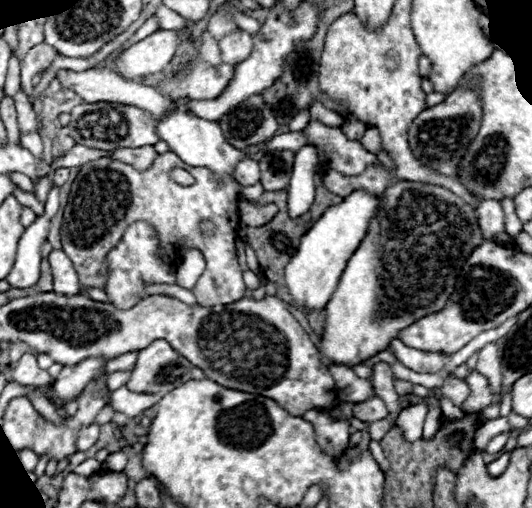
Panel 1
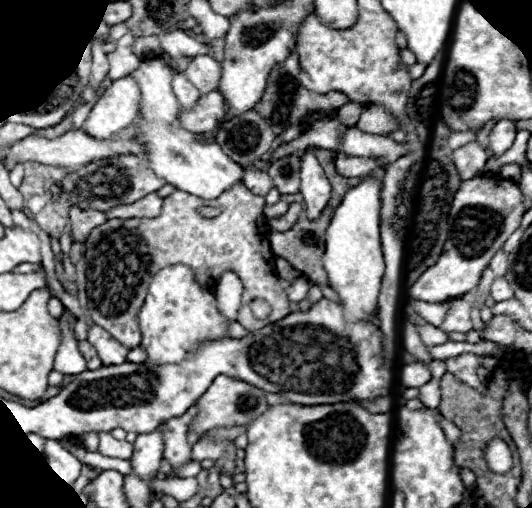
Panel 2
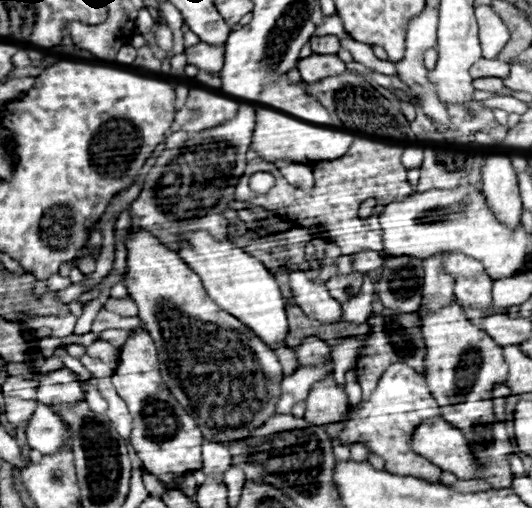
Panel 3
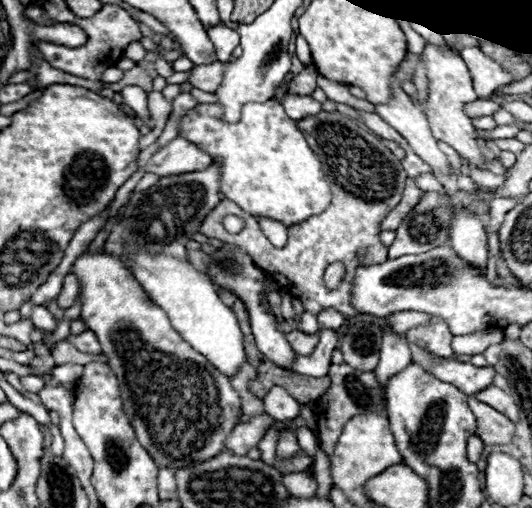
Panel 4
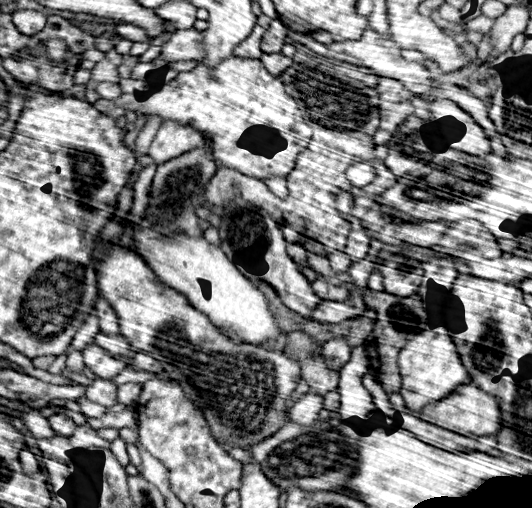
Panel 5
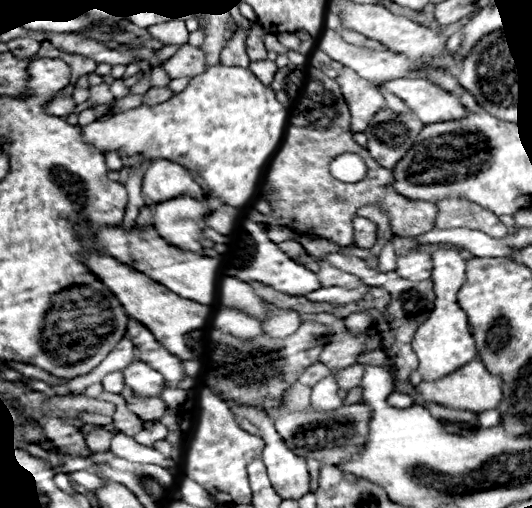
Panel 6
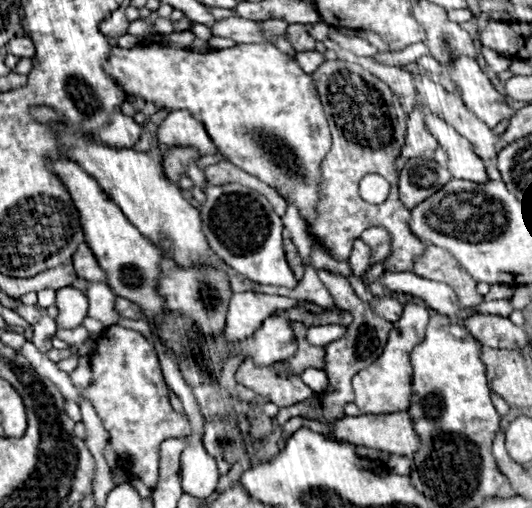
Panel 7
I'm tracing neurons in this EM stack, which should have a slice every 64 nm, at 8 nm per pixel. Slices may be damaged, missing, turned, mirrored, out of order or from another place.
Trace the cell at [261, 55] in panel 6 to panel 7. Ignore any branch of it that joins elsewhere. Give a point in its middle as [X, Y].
[300, 41]

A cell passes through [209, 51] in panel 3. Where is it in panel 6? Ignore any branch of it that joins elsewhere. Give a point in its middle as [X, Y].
[189, 60]

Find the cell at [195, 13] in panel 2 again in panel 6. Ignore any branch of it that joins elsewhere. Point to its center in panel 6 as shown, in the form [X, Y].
[482, 245]

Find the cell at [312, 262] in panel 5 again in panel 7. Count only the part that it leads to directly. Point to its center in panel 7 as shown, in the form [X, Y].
[365, 341]

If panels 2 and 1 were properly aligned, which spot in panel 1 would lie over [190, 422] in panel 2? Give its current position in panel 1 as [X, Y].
[115, 373]

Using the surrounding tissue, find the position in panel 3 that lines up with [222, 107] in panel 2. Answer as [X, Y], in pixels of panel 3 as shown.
[437, 283]

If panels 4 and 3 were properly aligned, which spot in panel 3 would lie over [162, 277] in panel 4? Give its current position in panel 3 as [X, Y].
[194, 245]

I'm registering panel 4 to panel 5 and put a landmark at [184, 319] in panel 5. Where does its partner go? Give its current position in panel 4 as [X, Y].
[141, 311]

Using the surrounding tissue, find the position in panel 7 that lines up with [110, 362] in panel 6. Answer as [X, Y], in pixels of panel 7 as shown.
[49, 272]

